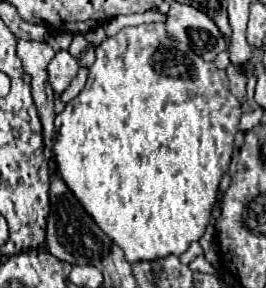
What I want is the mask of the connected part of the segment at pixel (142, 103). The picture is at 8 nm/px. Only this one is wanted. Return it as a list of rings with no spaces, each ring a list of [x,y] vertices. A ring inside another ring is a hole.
[[[163,22],[129,26],[129,28],[123,28],[117,36],[111,36],[109,40],[105,40],[97,46],[97,60],[89,68],[89,78],[87,78],[85,88],[55,117],[56,134],[53,142],[53,154],[57,160],[57,170],[59,170],[59,176],[63,178],[63,182],[69,186],[69,190],[81,202],[85,212],[125,252],[125,260],[129,264],[143,262],[143,260],[157,260],[157,258],[165,258],[169,254],[179,256],[189,248],[191,242],[195,242],[203,236],[203,232],[209,224],[219,182],[221,182],[223,174],[227,172],[227,166],[229,166],[229,160],[233,154],[233,144],[235,144],[235,134],[237,134],[241,114],[243,114],[241,102],[229,92],[229,80],[225,76],[225,70],[219,70],[213,62],[205,62],[189,46],[183,46],[177,40],[171,40],[165,32]]]

